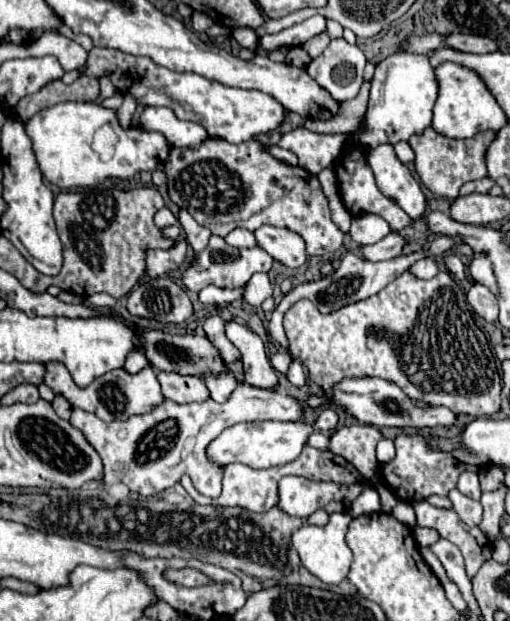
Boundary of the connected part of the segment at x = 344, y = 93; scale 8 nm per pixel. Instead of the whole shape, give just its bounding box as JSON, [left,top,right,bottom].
[306,39,366,103]

